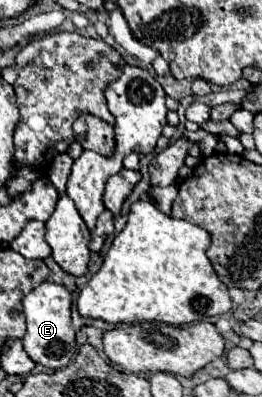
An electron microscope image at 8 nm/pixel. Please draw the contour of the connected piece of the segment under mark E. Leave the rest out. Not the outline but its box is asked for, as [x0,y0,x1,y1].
[23,281,77,369]

